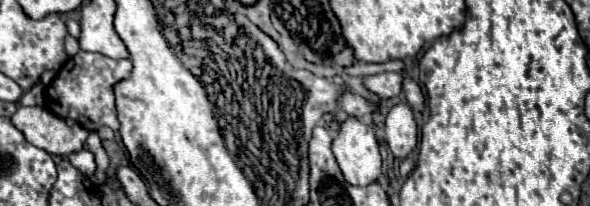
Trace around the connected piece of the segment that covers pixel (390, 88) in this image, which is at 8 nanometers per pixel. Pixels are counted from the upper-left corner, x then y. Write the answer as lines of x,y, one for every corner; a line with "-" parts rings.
384,72
384,74
374,74
374,76
368,76
364,86
376,94
378,98
382,100
388,100
388,98
396,98
402,90
402,76
398,72

